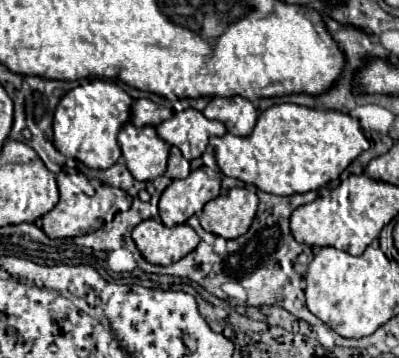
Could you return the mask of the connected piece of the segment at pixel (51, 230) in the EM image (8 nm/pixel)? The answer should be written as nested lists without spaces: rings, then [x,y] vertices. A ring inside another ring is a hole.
[[[63,168],[58,177],[58,191],[60,191],[60,201],[58,205],[42,217],[42,229],[50,239],[64,239],[64,237],[76,237],[76,235],[86,235],[96,229],[100,229],[104,223],[113,220],[118,211],[126,211],[132,203],[132,199],[116,187],[108,187],[99,183],[96,187],[89,179],[86,179],[79,171]]]

